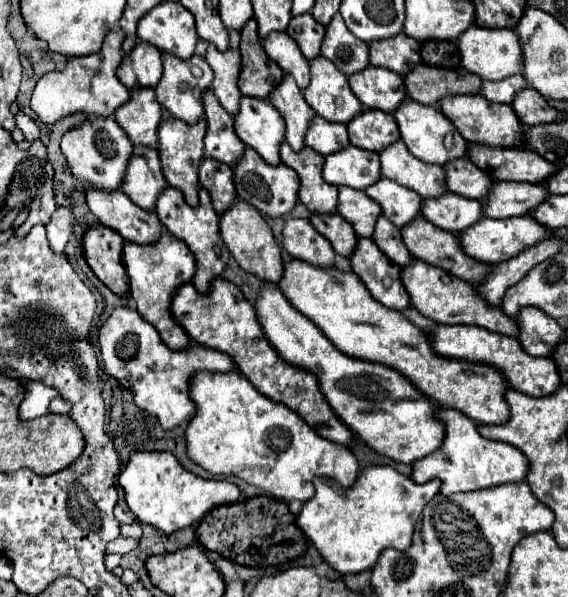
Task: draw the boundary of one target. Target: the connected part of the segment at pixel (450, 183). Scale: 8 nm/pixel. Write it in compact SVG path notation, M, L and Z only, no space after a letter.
M456 158L444 164L444 174L446 174L446 186L450 192L482 200L486 198L492 178L484 174L478 166L474 166L468 158Z

